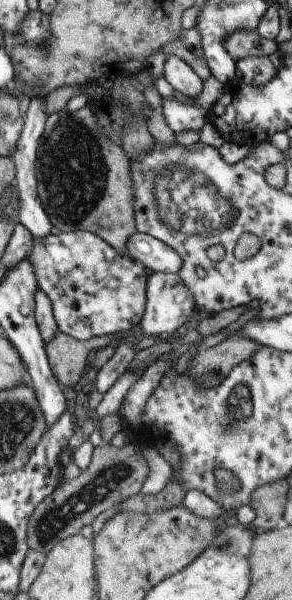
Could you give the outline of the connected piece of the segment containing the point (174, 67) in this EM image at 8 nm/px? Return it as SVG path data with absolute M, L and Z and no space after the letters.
M169 55L165 57L163 74L167 82L185 96L193 98L200 95L204 80L199 78L195 71L179 56Z

